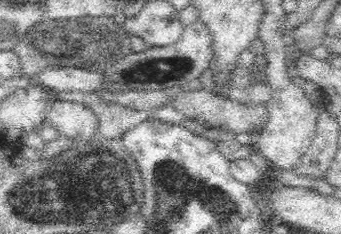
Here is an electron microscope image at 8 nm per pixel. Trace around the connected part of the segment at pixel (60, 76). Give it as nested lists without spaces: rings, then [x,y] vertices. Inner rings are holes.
[[[64,67],[49,68],[33,81],[51,93],[77,91],[90,93],[100,90],[106,77],[106,71],[96,72],[76,67]]]

